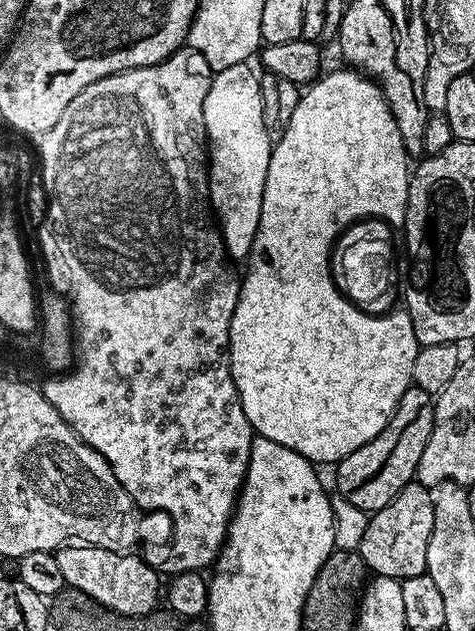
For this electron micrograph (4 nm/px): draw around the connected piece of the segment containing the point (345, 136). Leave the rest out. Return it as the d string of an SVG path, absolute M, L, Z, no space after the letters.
M355 71L332 72L321 75L301 95L298 106L294 106L294 114L290 118L290 126L286 126L286 134L275 141L270 158L270 170L266 170L266 190L262 194L262 218L258 222L258 230L254 238L254 246L249 254L246 267L240 280L240 293L234 310L234 318L230 322L230 342L228 343L228 362L232 366L234 386L240 395L242 410L252 423L252 431L256 436L270 438L270 442L278 442L278 446L286 446L302 458L311 460L317 466L329 464L335 466L344 460L358 446L366 446L390 422L402 394L413 387L412 371L414 358L418 358L422 345L416 340L412 320L407 311L393 310L385 316L371 316L356 307L336 289L332 281L330 249L339 240L341 232L350 222L359 222L369 218L385 221L393 226L403 225L408 209L408 182L410 179L410 157L402 142L402 134L398 134L398 122L394 122L394 114L390 114L390 106L382 94L382 90L367 76Z

